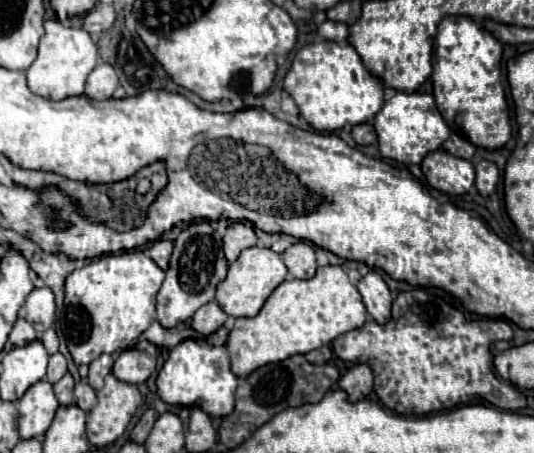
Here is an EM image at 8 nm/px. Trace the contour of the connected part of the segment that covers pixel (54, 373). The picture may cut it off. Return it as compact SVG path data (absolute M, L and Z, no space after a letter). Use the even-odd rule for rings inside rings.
M54 353L50 355L50 361L48 361L48 373L46 373L46 381L50 383L56 383L62 379L62 375L66 373L66 359L62 353Z

